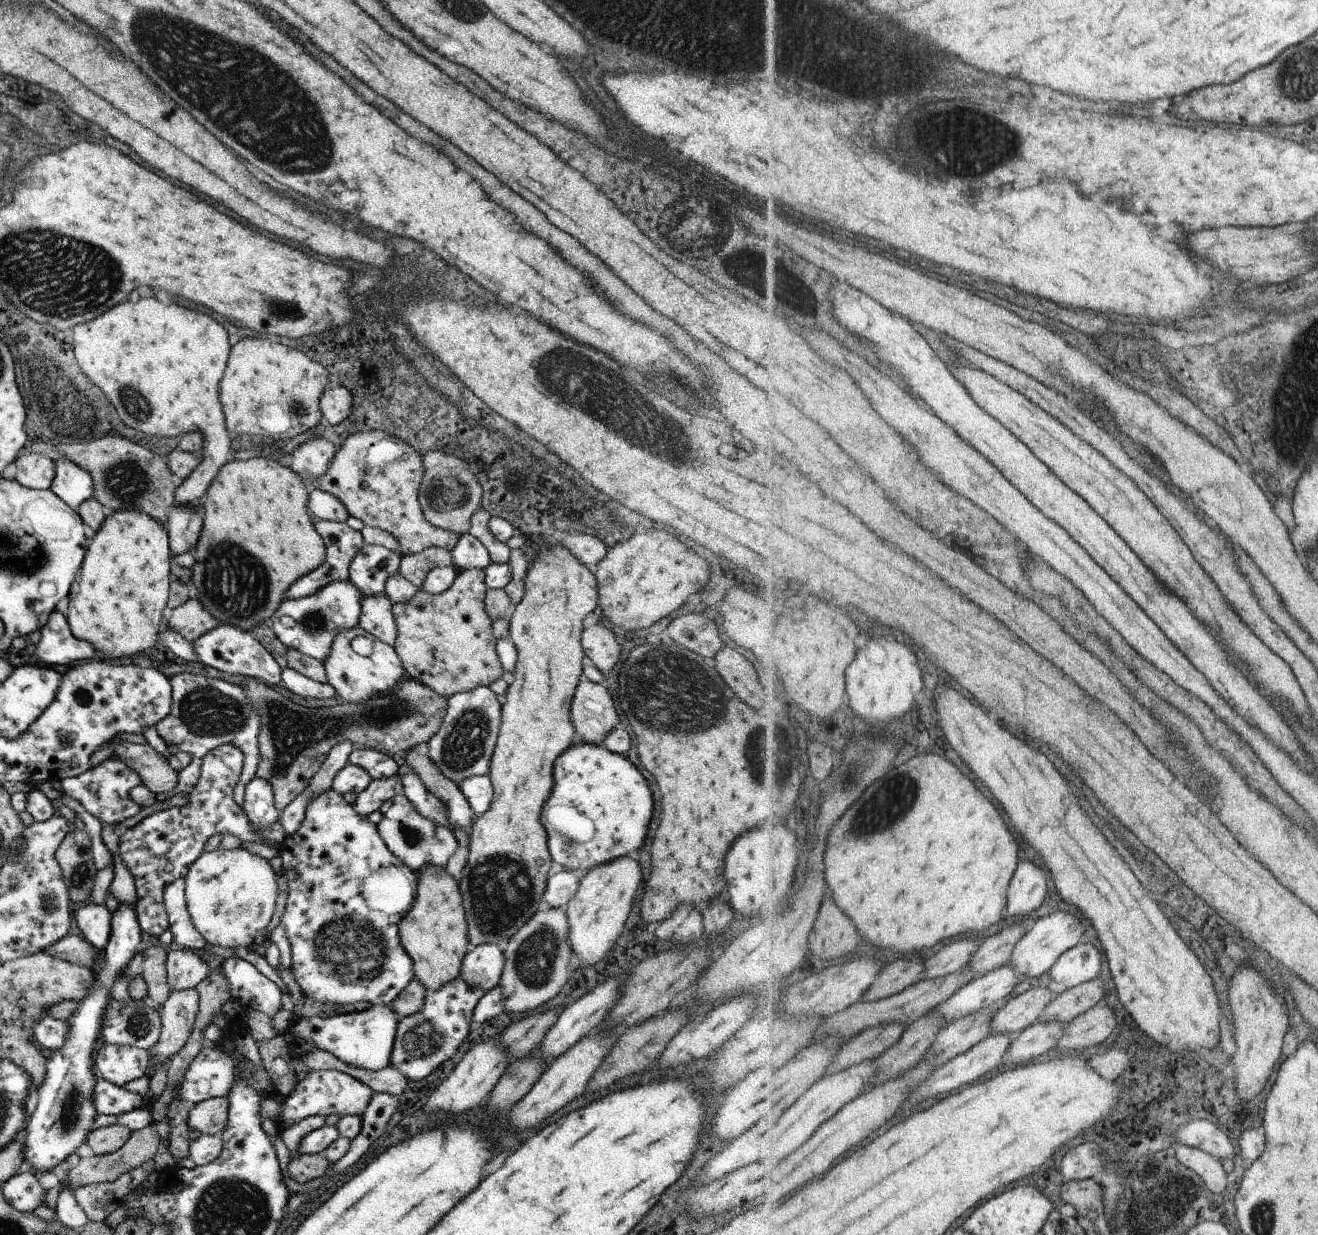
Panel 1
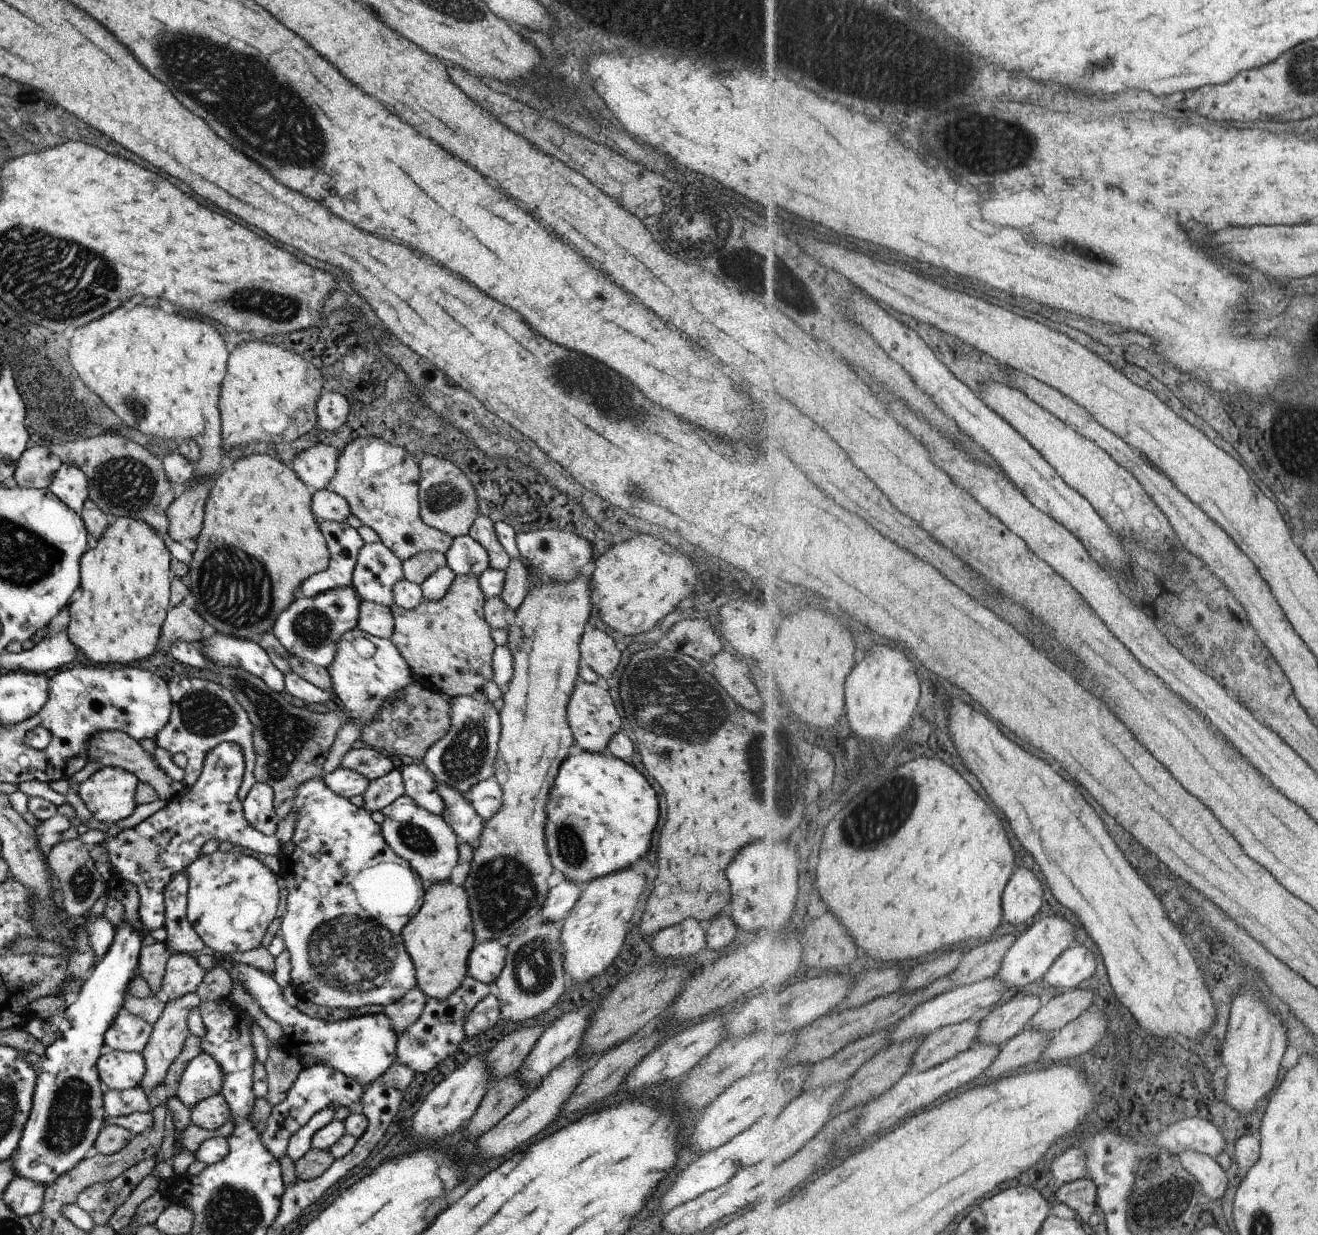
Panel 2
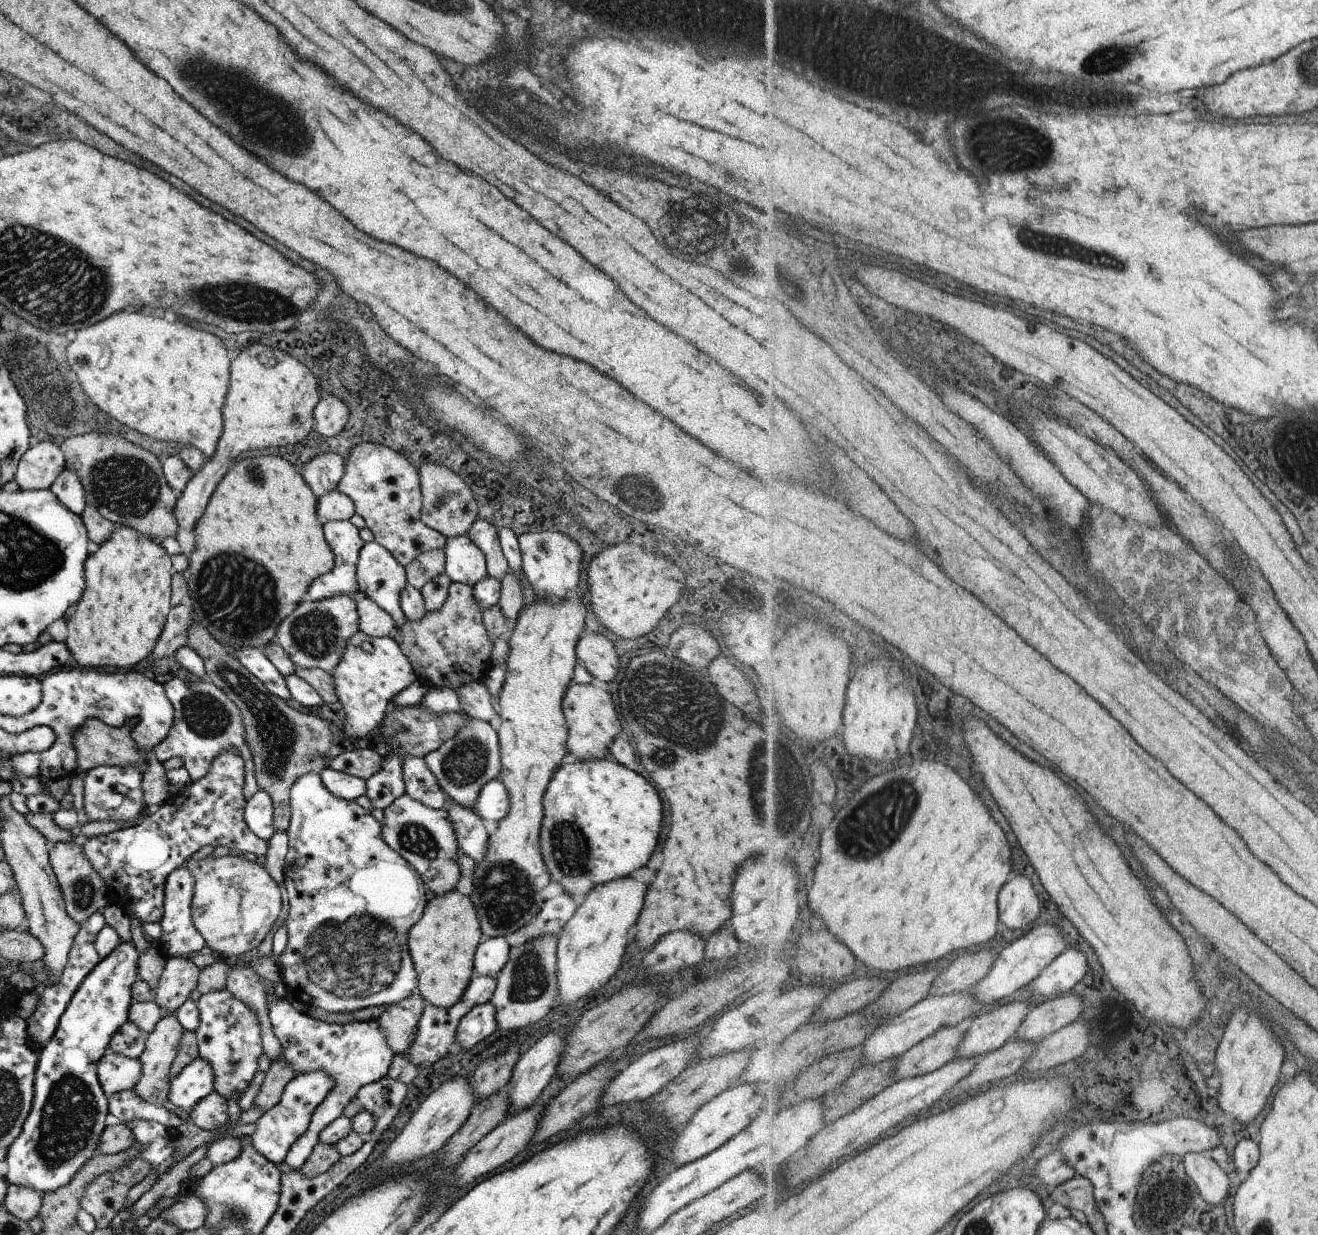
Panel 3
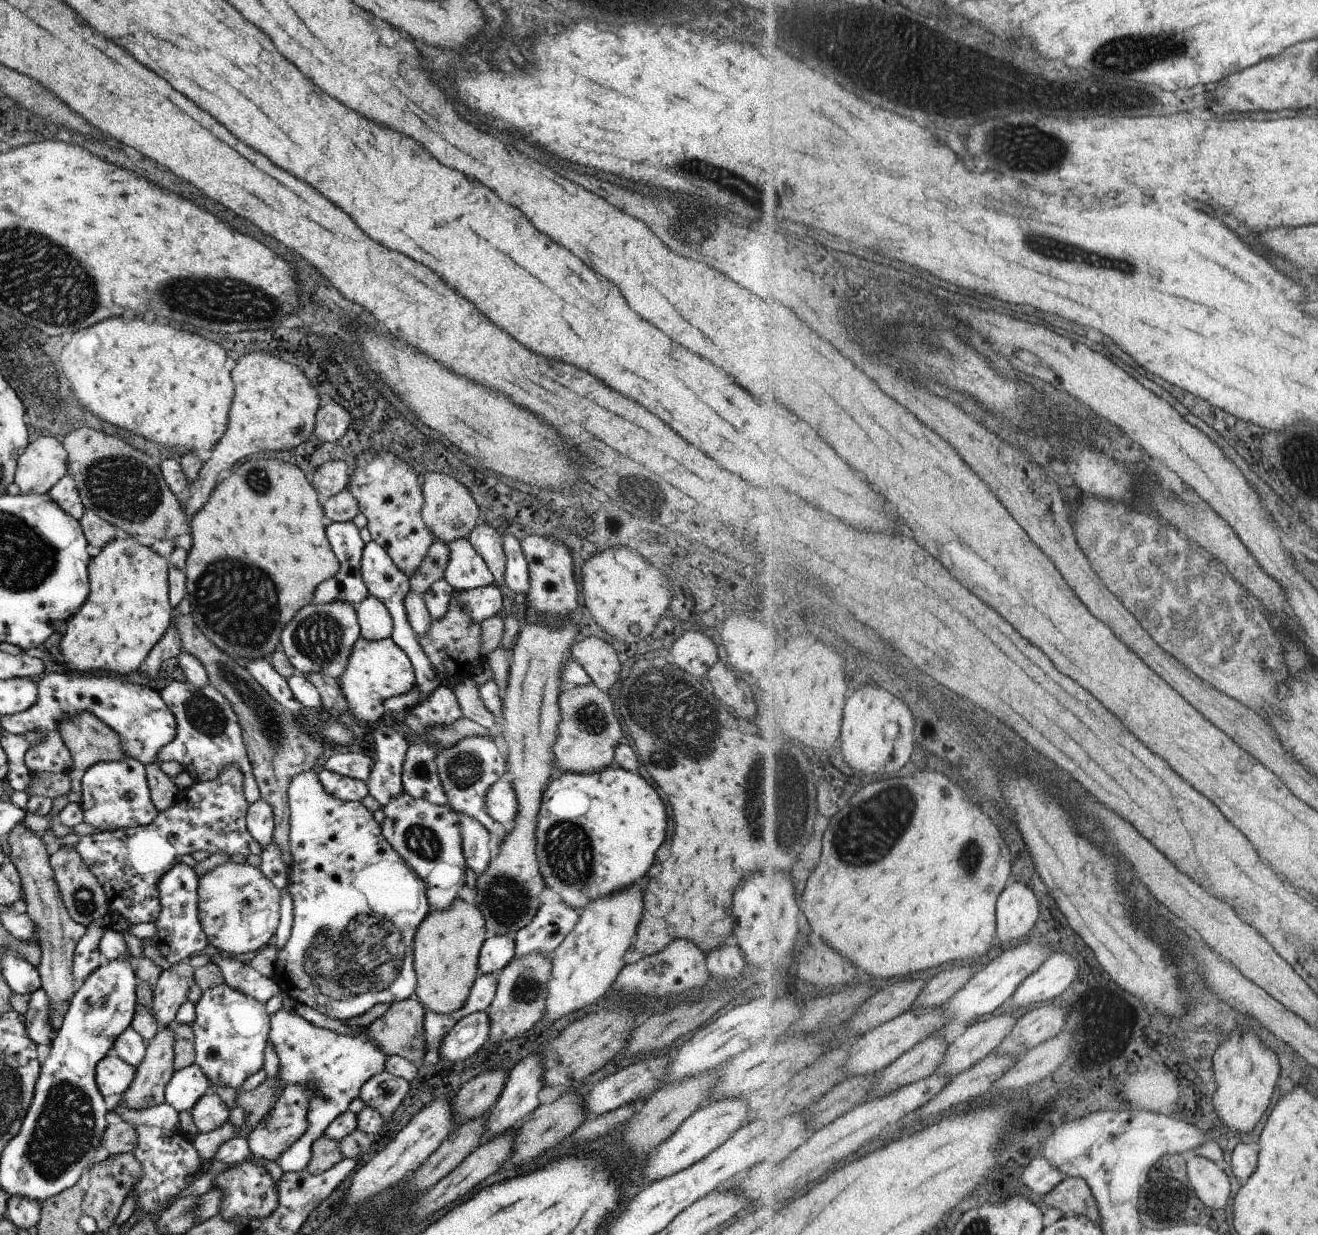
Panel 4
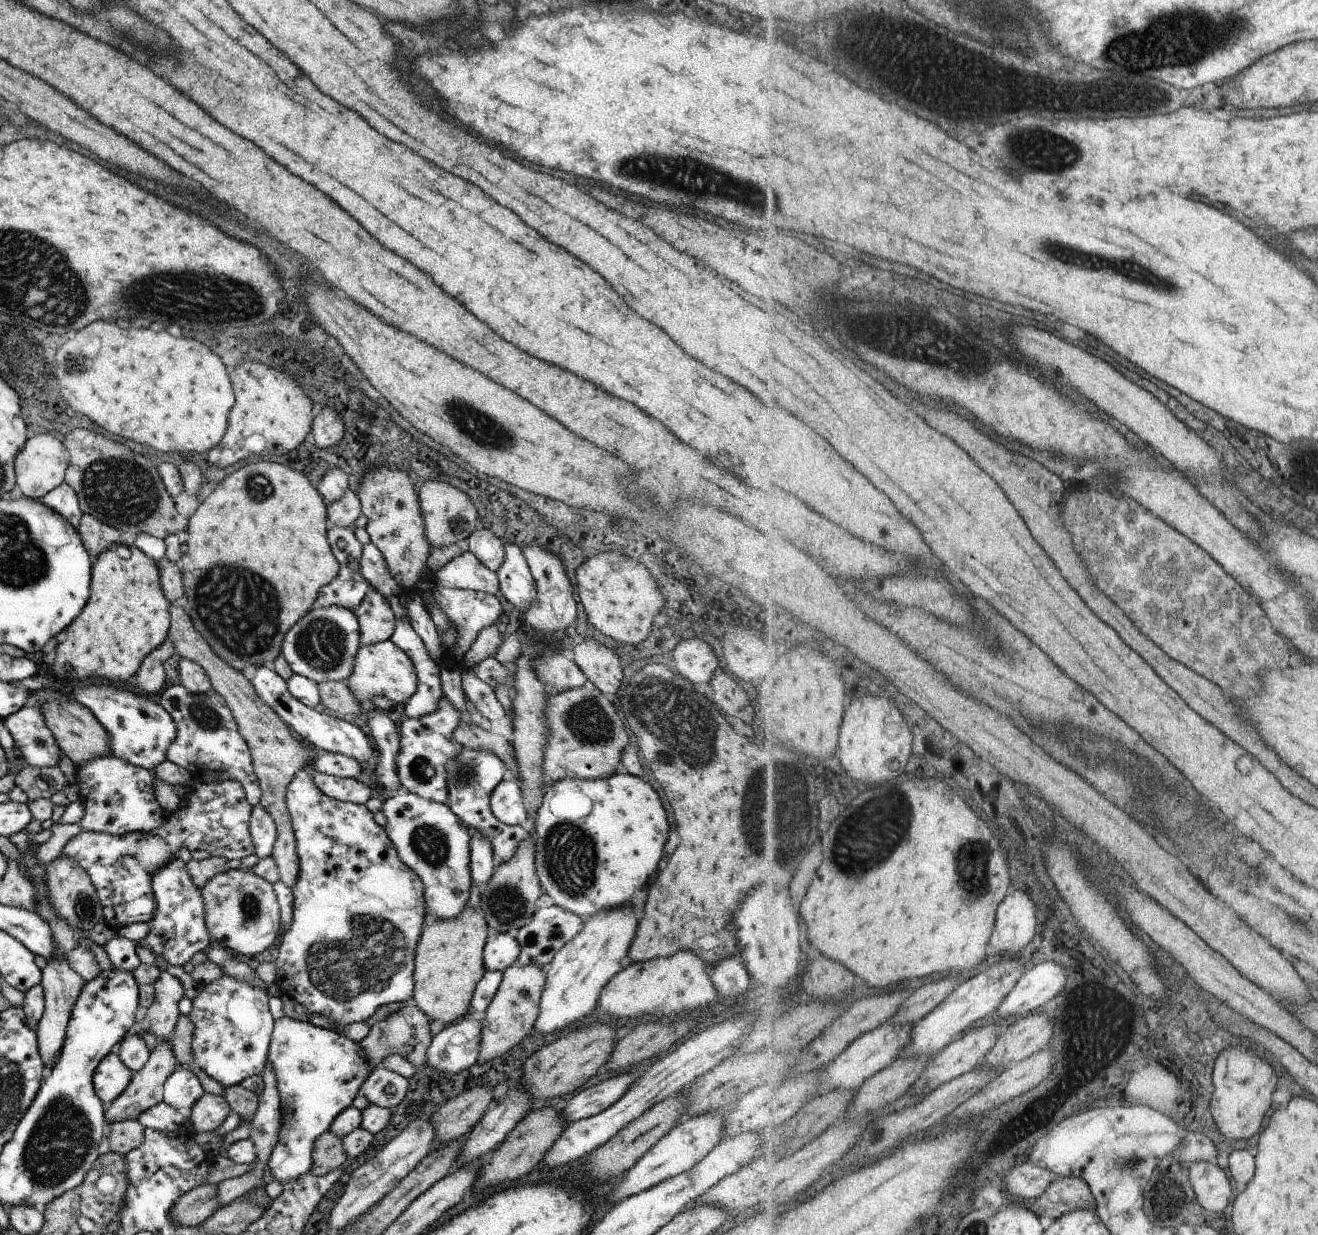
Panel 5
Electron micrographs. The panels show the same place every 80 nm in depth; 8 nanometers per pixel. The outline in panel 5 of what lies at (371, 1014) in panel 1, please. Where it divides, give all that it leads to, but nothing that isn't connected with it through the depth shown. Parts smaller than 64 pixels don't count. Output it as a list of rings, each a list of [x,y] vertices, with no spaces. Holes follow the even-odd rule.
[[[285,1015],[273,1021],[267,1061],[274,1068],[276,1078],[280,1130],[266,1166],[270,1168],[270,1176],[281,1185],[310,1170],[314,1140],[328,1130],[337,1114],[351,1106],[361,1083],[371,1072],[358,1044],[309,1021]]]

